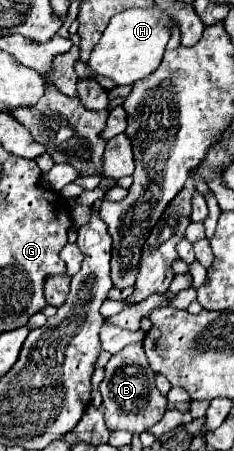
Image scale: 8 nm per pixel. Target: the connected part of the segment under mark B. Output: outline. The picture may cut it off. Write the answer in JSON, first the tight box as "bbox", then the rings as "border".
{"bbox":[100,343,166,433],"border":[[[142,343],[126,345],[122,351],[114,353],[106,365],[104,381],[100,383],[100,393],[104,399],[104,419],[108,429],[124,429],[130,433],[142,433],[154,423],[158,423],[166,411],[166,397],[158,393],[154,385],[156,373],[150,369]]]}

